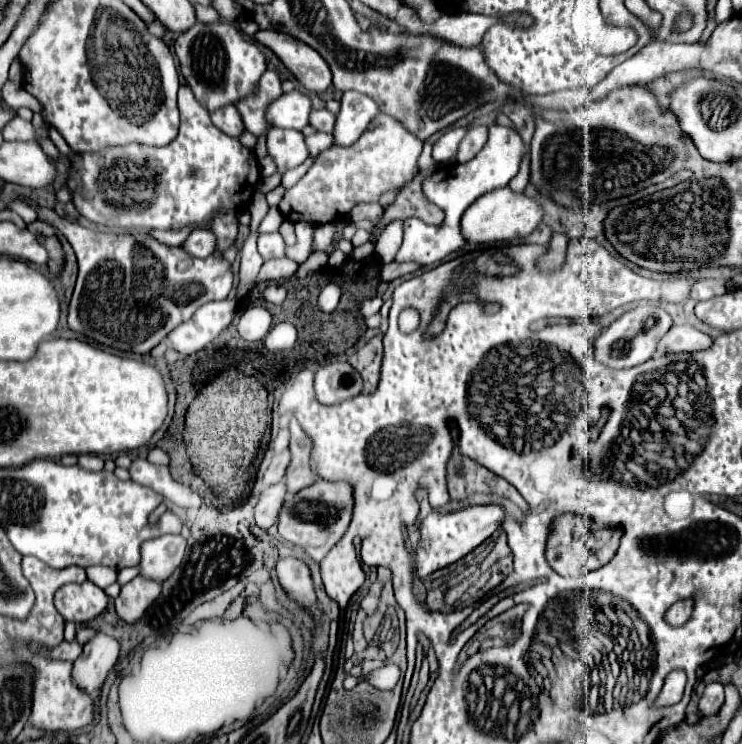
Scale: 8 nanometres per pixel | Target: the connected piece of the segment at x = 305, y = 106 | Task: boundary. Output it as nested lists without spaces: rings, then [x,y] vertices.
[[[293,90],[287,94],[281,94],[277,100],[273,100],[265,112],[265,120],[269,126],[277,128],[291,128],[301,130],[307,126],[311,114],[311,102],[305,94]]]

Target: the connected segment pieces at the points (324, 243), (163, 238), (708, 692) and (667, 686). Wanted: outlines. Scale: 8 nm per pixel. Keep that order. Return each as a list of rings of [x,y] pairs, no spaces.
[[[335,224],[315,226],[315,232],[313,232],[313,250],[315,250],[315,252],[327,250],[327,246],[331,244],[331,236],[333,236],[333,230],[335,230]]]
[[[151,230],[149,234],[157,240],[157,242],[161,242],[161,244],[167,244],[167,246],[179,246],[179,244],[183,244],[183,238],[185,236],[189,236],[189,232],[191,230]]]
[[[711,682],[707,684],[697,708],[699,708],[699,714],[701,716],[713,716],[719,712],[721,704],[723,704],[725,696],[723,696],[723,686],[719,682]]]
[[[673,670],[667,678],[665,678],[665,684],[663,684],[663,690],[661,694],[657,696],[655,700],[655,706],[671,706],[671,704],[677,704],[683,696],[683,690],[685,690],[685,682],[687,682],[687,676],[683,670]]]

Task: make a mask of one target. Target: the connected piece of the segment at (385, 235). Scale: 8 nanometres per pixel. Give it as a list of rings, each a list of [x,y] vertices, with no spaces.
[[[391,222],[379,236],[375,244],[375,256],[381,262],[393,262],[403,240],[403,222]]]

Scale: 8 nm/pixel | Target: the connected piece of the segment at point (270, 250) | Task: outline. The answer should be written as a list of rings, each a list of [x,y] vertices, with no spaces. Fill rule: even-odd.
[[[279,232],[273,234],[261,234],[257,240],[259,246],[259,254],[263,256],[263,260],[271,260],[271,258],[283,258],[285,252],[285,242],[281,238]]]

